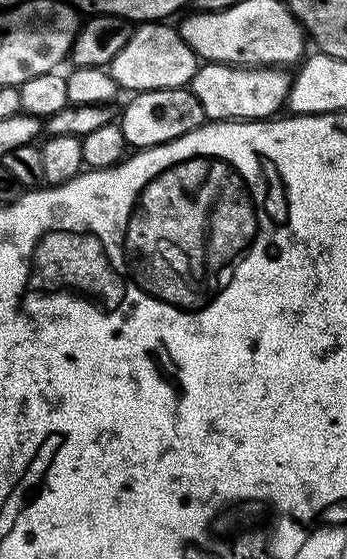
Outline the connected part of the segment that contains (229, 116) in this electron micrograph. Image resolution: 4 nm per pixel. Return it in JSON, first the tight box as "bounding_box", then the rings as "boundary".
{"bounding_box":[189,64,292,122],"boundary":[[[225,64],[199,65],[196,76],[190,81],[189,91],[200,100],[203,115],[216,122],[233,122],[235,120],[270,120],[279,113],[278,110],[287,101],[292,85],[291,75],[282,68],[247,68]]]}

